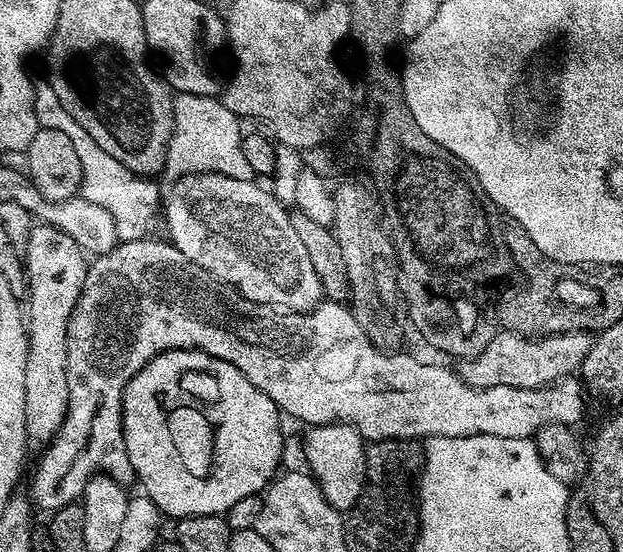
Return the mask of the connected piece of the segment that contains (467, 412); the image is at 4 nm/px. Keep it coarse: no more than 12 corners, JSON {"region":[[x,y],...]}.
{"region":[[168,240],[89,262],[27,491],[133,482],[123,392],[202,350],[309,426],[533,438],[586,391],[475,388],[348,305],[247,300]]}

